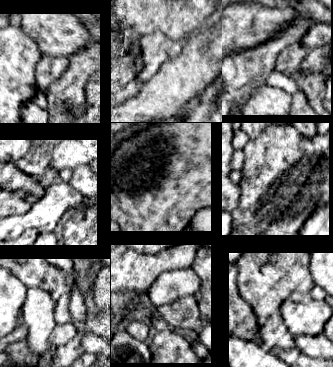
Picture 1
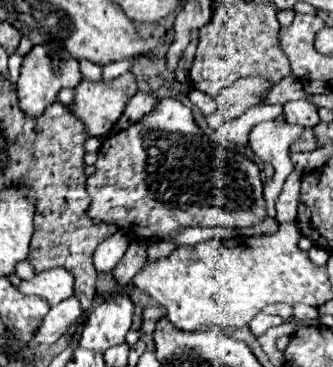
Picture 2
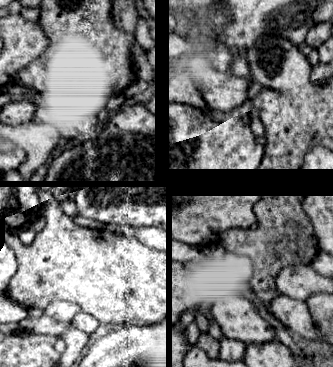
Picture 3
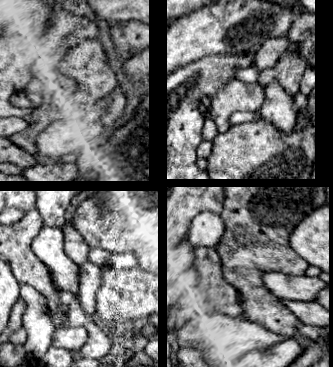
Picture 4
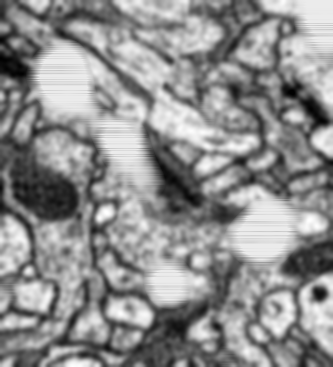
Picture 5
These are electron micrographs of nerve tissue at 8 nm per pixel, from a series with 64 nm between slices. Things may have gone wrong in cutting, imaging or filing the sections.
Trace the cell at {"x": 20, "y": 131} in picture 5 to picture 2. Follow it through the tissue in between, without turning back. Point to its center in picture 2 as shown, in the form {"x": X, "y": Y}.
{"x": 49, "y": 67}

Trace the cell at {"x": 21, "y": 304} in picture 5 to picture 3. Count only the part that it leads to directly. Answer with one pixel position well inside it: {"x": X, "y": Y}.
{"x": 300, "y": 283}

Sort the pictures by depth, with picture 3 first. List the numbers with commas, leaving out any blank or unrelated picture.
3, 2, 4, 1, 5

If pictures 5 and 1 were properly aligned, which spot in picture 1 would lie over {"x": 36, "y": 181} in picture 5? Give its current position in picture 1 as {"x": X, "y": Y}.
{"x": 296, "y": 182}

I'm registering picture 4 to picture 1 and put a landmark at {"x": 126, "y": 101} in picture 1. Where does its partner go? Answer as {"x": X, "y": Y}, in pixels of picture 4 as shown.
{"x": 101, "y": 89}

